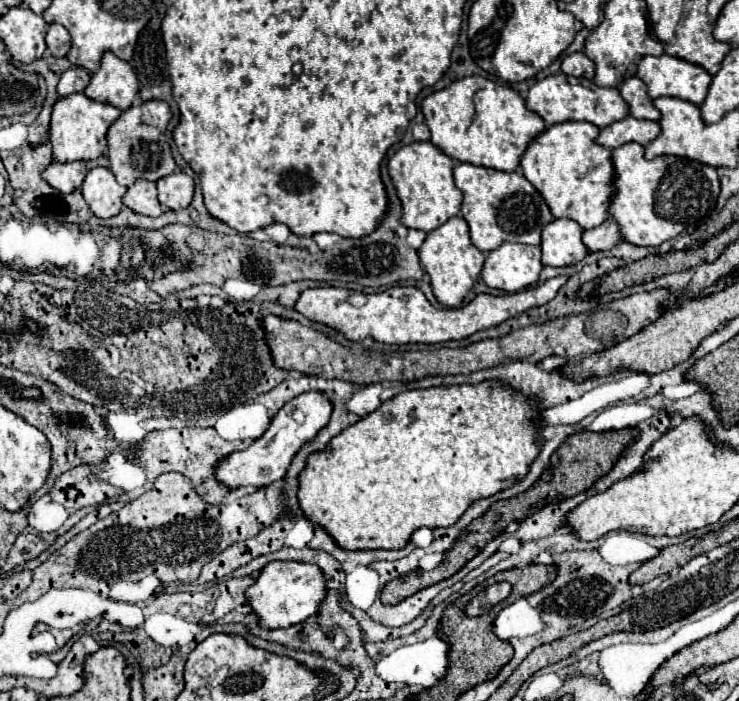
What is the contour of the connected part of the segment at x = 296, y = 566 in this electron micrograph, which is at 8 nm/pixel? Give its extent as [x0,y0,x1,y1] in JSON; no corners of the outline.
[246,562,324,630]

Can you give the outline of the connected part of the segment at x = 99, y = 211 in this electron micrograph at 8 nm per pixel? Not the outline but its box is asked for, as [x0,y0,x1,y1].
[82,168,126,218]

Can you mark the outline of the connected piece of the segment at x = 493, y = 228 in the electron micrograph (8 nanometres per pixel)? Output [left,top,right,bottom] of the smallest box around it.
[454,164,554,252]

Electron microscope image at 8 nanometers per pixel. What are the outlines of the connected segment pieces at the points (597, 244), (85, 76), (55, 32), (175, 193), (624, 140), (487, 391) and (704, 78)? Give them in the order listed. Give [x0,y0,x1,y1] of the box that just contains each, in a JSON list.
[[584,218,620,252],[58,68,90,96],[46,24,70,56],[156,170,194,210],[598,116,660,150],[298,382,540,550],[636,54,712,104]]

